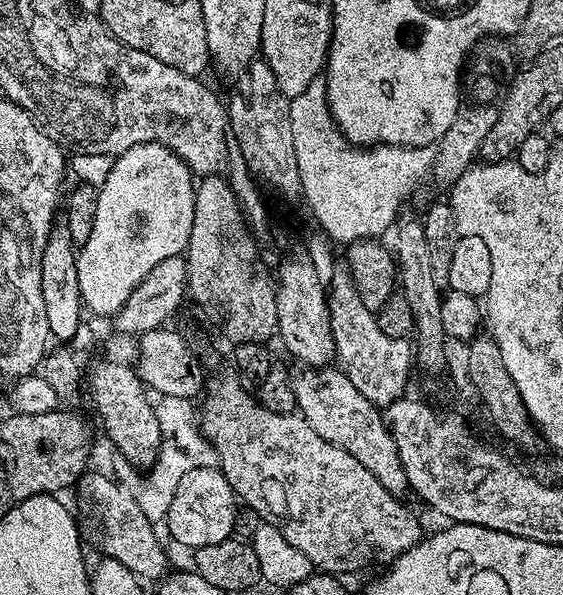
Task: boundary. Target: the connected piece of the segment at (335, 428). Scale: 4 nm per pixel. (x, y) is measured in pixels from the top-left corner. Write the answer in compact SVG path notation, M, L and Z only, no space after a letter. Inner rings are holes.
M337 369L298 370L302 371L292 375L290 387L294 391L295 408L302 418L308 421L308 425L312 425L321 439L360 461L360 465L364 465L364 469L368 469L368 473L372 473L372 477L376 477L384 489L388 489L394 496L401 496L401 491L407 490L404 469L379 408L370 403L368 397L356 389L356 385L352 385L349 375L343 375Z

